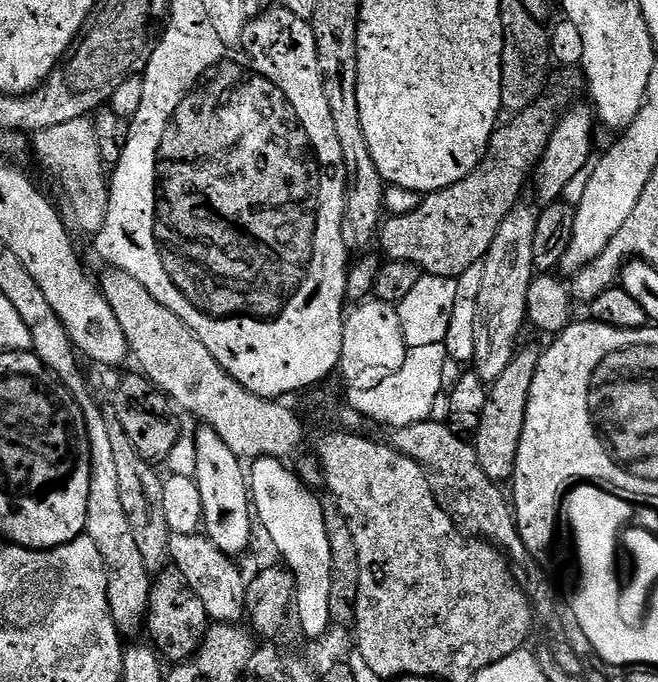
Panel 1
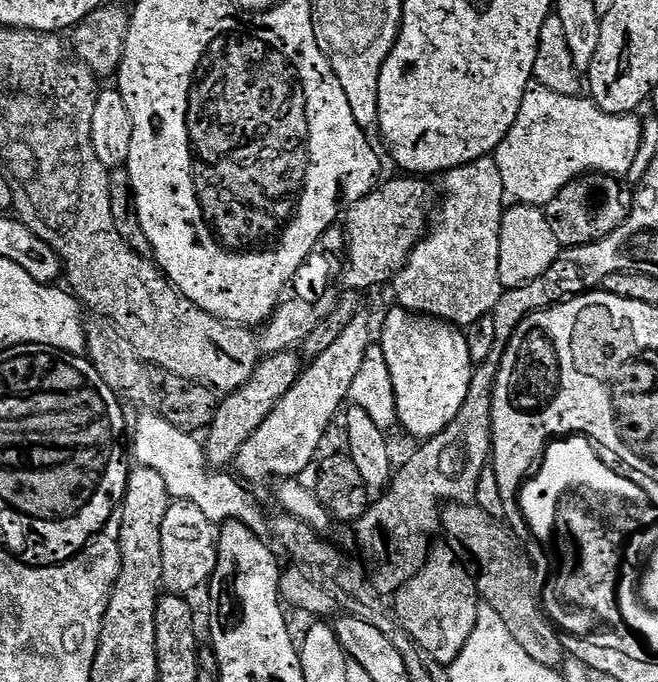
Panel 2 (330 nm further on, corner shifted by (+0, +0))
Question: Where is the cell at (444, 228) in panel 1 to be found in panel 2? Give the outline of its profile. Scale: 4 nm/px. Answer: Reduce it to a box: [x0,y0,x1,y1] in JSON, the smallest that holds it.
[338,178,428,294]

